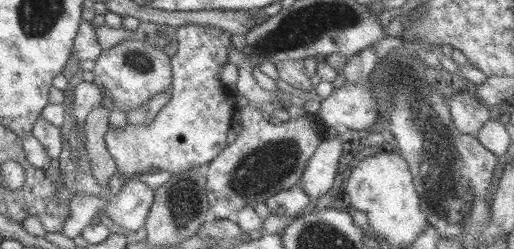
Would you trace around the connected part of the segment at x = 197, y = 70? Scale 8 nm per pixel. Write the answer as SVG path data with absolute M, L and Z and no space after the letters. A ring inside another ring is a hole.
M187 24L185 26L176 27L175 35L176 51L173 56L170 56L171 94L169 100L159 109L151 121L145 121L145 123L141 125L131 125L131 123L127 122L125 123L123 129L121 129L121 127L115 128L108 126L103 136L103 143L108 150L109 156L111 156L113 162L115 162L115 172L118 172L123 179L131 178L133 175L138 175L139 173L147 173L149 172L149 168L158 168L163 171L167 171L171 175L193 167L204 168L211 162L211 160L213 160L213 158L215 158L215 156L217 156L217 153L219 153L219 151L225 147L226 133L232 128L231 115L233 115L233 111L236 110L234 100L235 93L228 91L228 89L223 86L219 80L221 68L228 62L228 50L233 48L228 39L230 35L223 33L221 30L212 28L211 26L199 26L197 24Z

